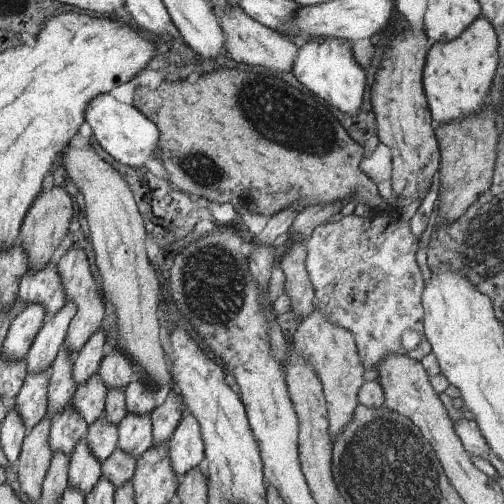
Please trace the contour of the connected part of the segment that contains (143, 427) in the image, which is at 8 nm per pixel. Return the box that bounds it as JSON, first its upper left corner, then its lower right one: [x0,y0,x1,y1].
[118,412,154,459]

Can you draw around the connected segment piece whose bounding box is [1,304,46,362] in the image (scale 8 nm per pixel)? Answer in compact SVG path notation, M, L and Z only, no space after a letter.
M29 304L8 327L1 346L2 358L10 362L25 358L45 319L44 306Z

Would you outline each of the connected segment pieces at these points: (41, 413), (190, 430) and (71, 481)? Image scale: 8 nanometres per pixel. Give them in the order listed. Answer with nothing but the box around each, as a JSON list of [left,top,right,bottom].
[[13,370,50,432],[168,414,205,483],[68,438,102,496]]

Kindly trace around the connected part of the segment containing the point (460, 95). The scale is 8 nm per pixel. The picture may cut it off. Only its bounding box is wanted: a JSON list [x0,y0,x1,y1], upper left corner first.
[422,16,501,125]

